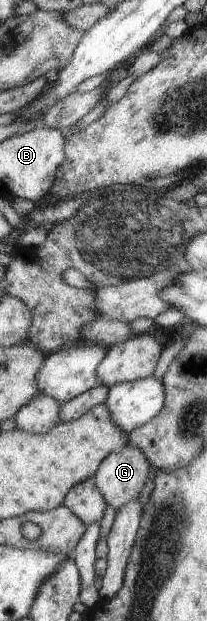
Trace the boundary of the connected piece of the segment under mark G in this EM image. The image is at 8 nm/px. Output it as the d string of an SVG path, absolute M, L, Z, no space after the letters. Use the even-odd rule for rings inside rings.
M127 442L122 451L110 452L101 461L97 472L93 476L97 488L107 501L107 506L112 506L117 510L126 502L137 499L143 490L147 476L149 476L149 465L144 452L131 442Z

